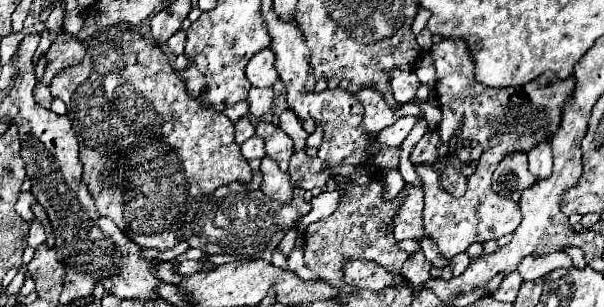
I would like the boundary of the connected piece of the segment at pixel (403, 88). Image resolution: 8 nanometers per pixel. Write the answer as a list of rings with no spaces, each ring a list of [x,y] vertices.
[[[392,70],[390,74],[390,88],[396,102],[408,102],[416,96],[420,80],[414,70]]]

